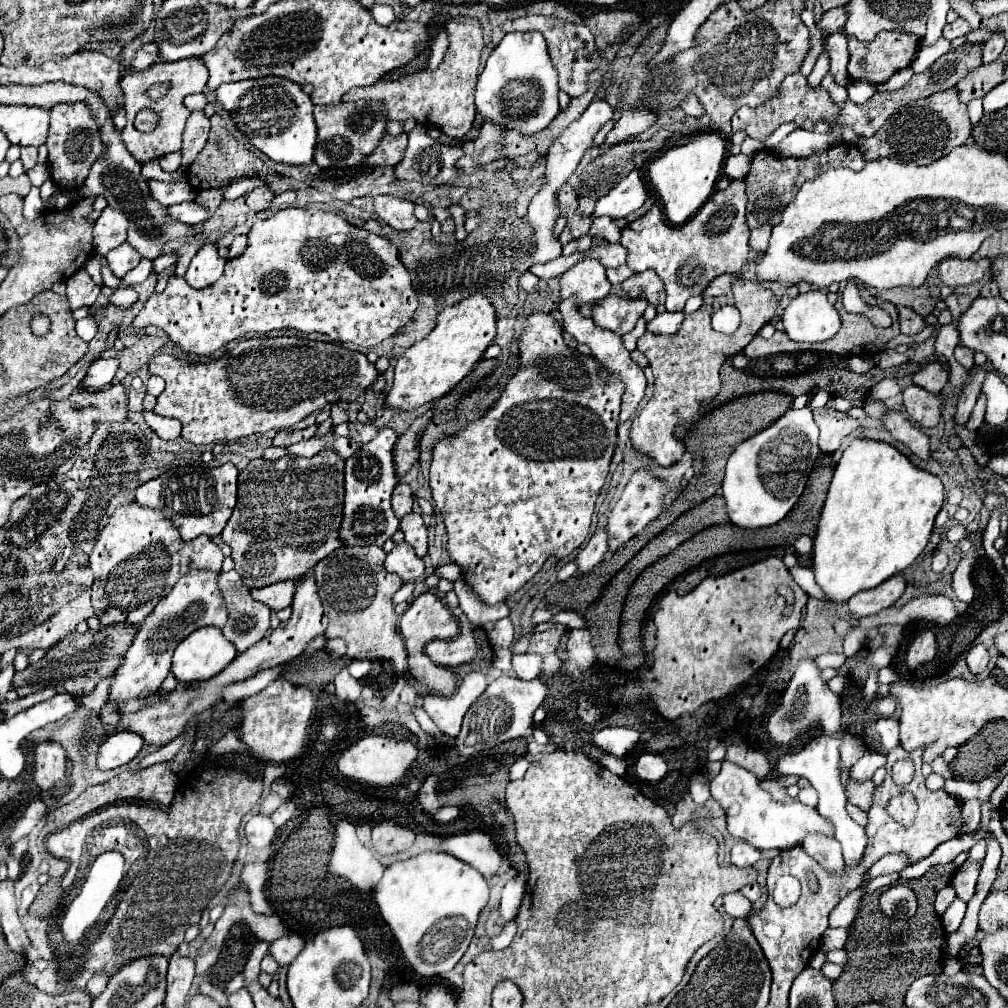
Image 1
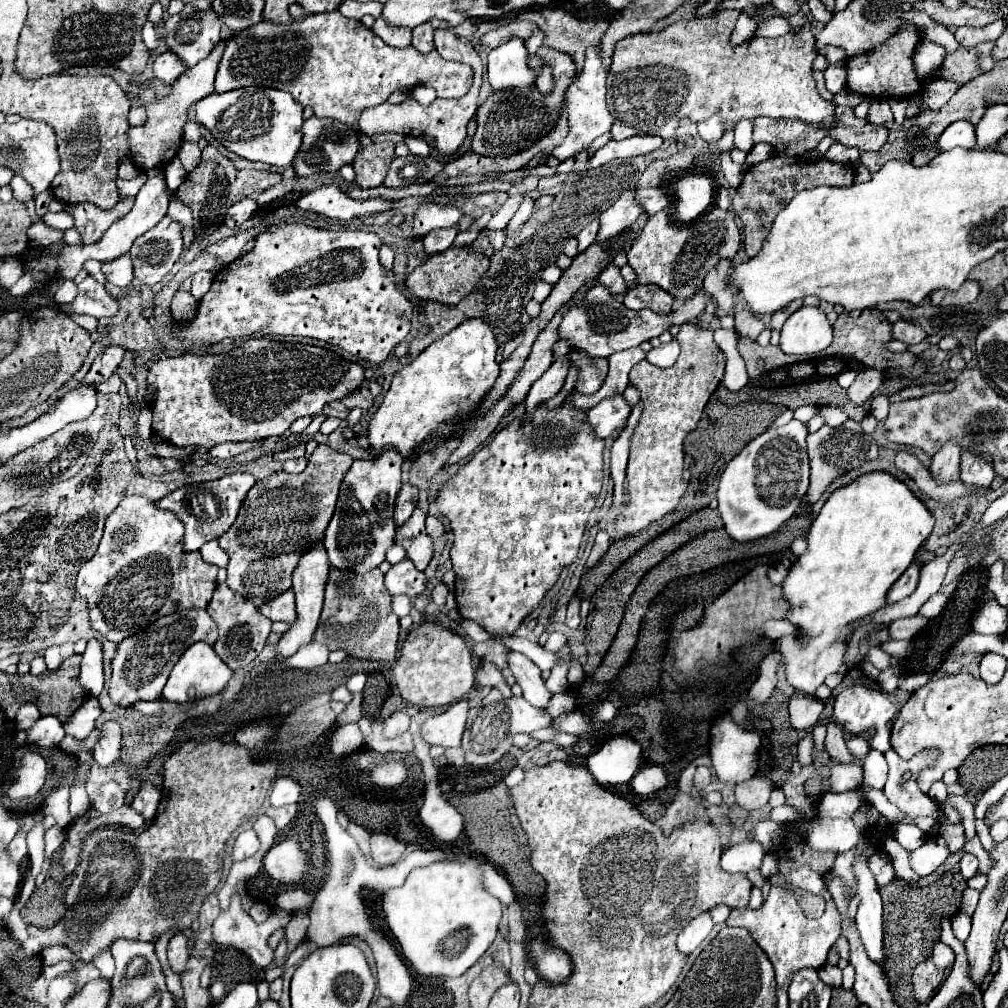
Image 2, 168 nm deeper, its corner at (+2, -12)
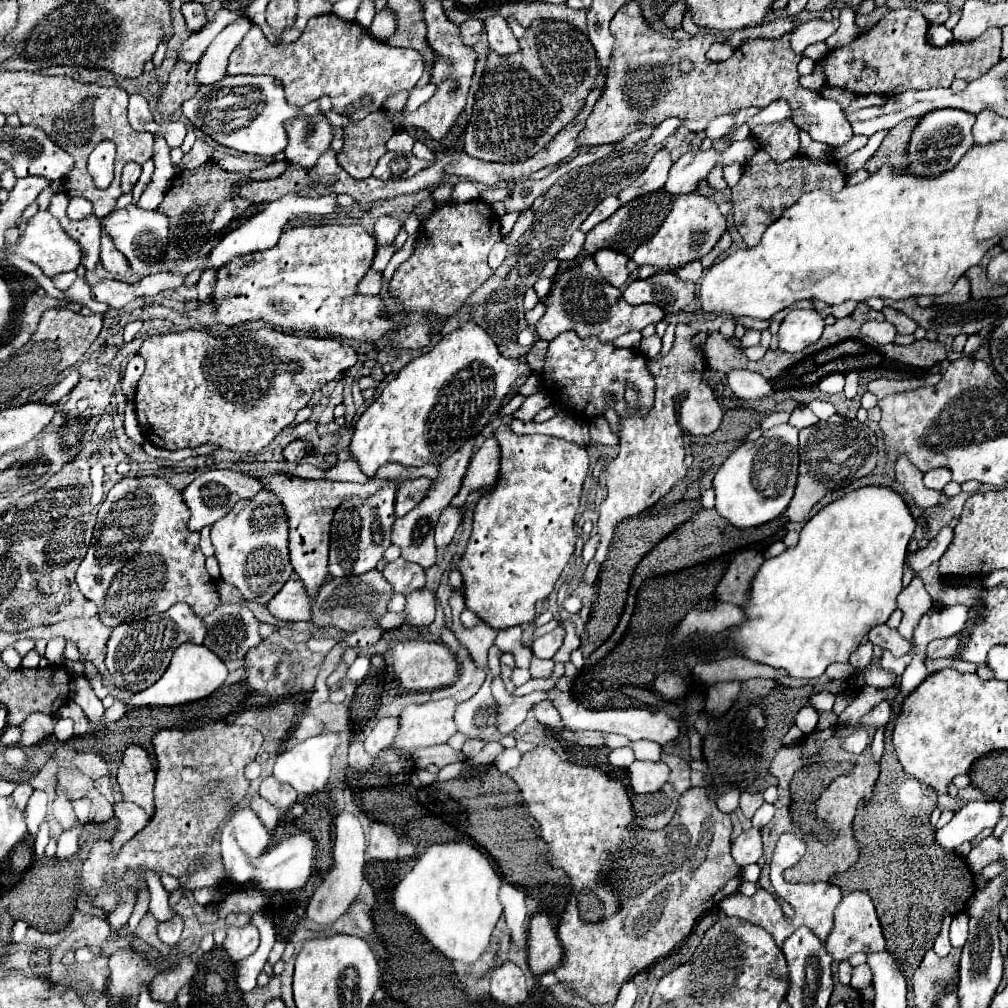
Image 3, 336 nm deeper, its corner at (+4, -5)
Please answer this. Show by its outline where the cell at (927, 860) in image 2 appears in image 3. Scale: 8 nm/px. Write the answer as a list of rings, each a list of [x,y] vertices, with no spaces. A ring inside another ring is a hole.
[[[968,802],[944,828],[936,830],[936,842],[954,850],[964,842],[970,842],[984,828],[994,828],[1000,820],[1000,812],[1000,802]]]

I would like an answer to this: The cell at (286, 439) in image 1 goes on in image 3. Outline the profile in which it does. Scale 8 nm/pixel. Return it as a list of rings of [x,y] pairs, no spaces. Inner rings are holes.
[[[292,440],[286,448],[284,448],[284,458],[292,464],[298,464],[306,454],[306,446],[302,440]]]

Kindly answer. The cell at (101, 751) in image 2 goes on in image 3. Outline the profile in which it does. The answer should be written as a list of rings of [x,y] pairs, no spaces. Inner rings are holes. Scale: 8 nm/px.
[[[76,676],[70,682],[70,700],[74,700],[86,714],[90,722],[100,722],[104,716],[104,706],[100,698],[94,694],[90,680],[84,676]]]

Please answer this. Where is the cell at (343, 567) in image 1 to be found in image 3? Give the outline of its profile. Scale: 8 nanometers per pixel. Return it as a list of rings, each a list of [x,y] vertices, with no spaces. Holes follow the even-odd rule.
[[[370,570],[362,576],[354,576],[354,578],[346,578],[346,580],[332,578],[332,582],[322,586],[322,590],[318,592],[312,622],[318,626],[330,624],[330,626],[336,626],[338,630],[354,630],[366,618],[378,618],[378,616],[386,614],[386,606],[388,606],[392,594],[394,594],[392,586],[386,582],[382,572],[378,572],[378,570]]]

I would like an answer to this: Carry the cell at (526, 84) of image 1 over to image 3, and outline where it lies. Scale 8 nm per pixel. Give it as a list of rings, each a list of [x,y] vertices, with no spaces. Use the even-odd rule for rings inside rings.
[[[492,14],[484,20],[484,28],[488,32],[488,44],[492,50],[496,50],[498,54],[506,56],[506,54],[514,54],[514,50],[518,50],[518,40],[512,34],[512,30],[508,28],[506,20],[500,14]]]

